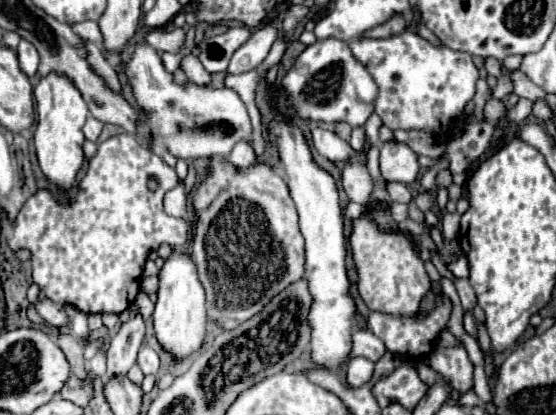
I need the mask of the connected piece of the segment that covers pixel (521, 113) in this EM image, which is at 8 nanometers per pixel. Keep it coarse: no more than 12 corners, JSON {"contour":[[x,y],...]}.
{"contour":[[520,98],[508,110],[508,120],[522,124],[532,114],[532,100]]}

